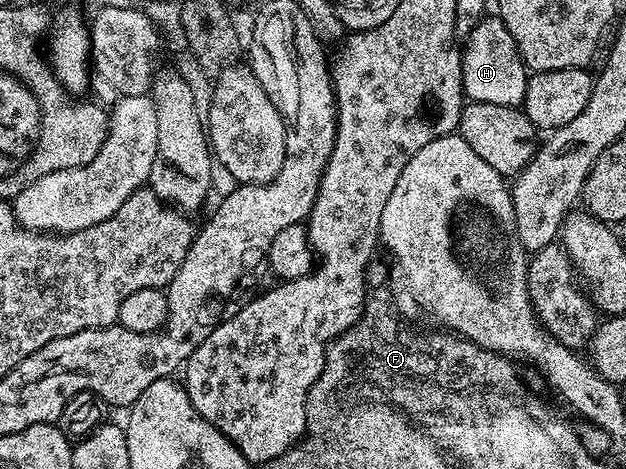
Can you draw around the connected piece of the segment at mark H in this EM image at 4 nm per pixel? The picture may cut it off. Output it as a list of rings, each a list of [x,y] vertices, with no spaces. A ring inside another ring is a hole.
[[[500,17],[482,18],[464,42],[461,50],[461,88],[464,97],[469,102],[520,107],[525,100],[529,74],[511,32],[507,32]]]

